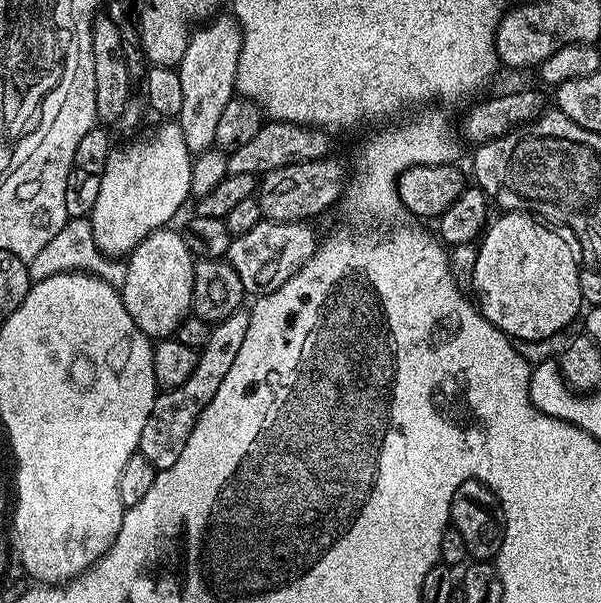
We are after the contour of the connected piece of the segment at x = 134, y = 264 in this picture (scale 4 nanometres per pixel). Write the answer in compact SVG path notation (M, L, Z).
M173 227L156 229L143 243L128 254L125 266L127 279L119 287L127 315L135 319L139 331L151 339L169 339L174 336L179 323L190 316L193 307L193 267L195 258L187 247L184 236Z

